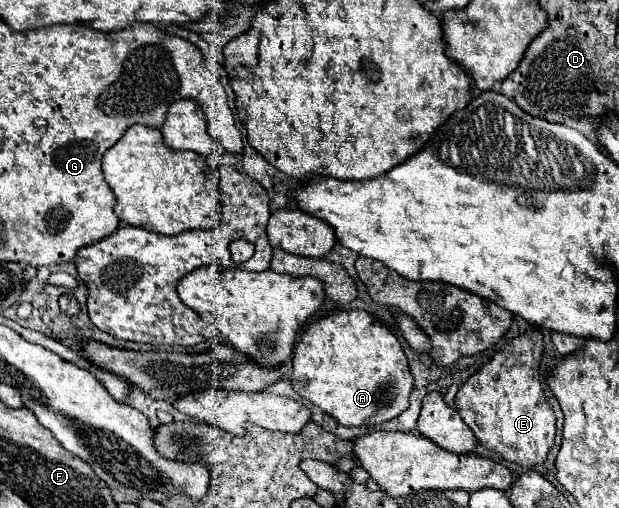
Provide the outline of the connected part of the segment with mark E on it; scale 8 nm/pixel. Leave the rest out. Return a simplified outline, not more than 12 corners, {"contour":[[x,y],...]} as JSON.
{"contour":[[537,328],[457,392],[479,444],[533,468],[555,440]]}

